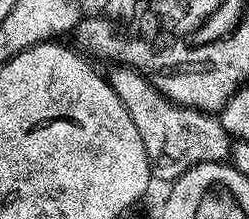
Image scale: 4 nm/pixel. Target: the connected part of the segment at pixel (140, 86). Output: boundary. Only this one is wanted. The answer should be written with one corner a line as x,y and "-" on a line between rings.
115,67
109,73
113,91
123,100
129,119
145,143
147,158
151,161
151,175
156,182
174,182
185,171
201,163
223,163
231,156
233,139
225,131
222,120
210,113
200,113
198,109
186,109
164,97
140,70
132,67

